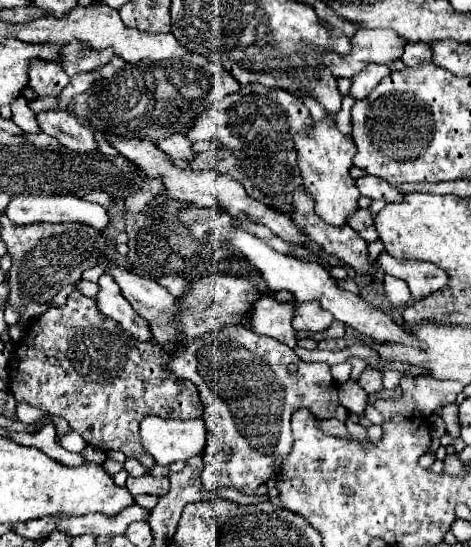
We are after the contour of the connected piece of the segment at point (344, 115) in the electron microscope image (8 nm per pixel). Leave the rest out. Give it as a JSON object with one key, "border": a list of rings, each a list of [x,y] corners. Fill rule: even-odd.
{"border":[[[345,95],[343,97],[343,105],[341,105],[341,111],[335,115],[337,119],[337,127],[341,127],[341,131],[349,133],[351,135],[351,107],[353,107],[353,97]]]}

